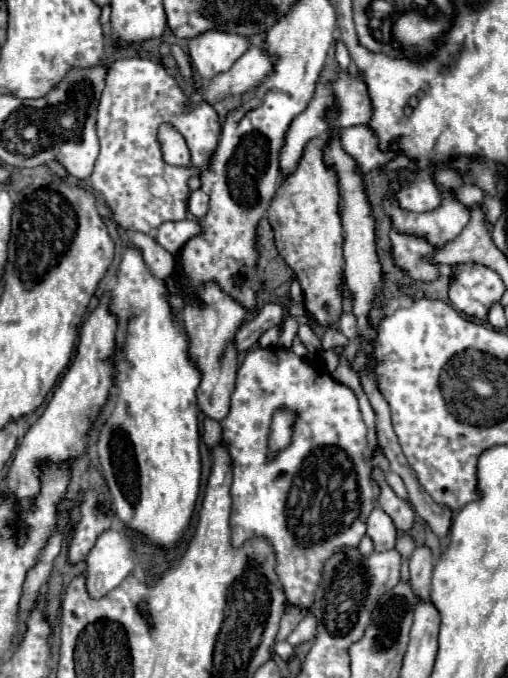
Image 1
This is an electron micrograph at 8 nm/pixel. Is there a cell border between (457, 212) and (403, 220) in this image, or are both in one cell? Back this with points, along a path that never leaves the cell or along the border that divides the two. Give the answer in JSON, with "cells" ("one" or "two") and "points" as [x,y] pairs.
{"cells":"one","points":[[441,216],[422,225]]}

